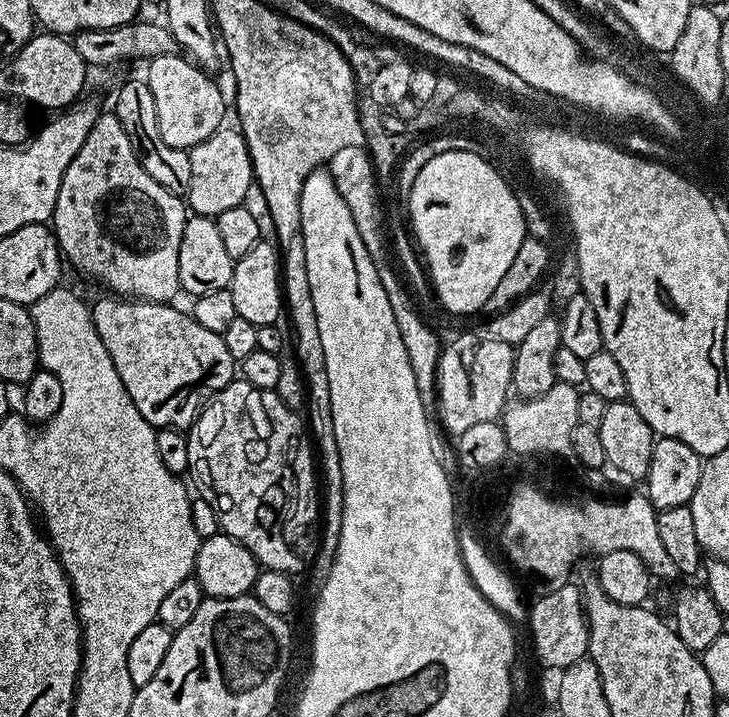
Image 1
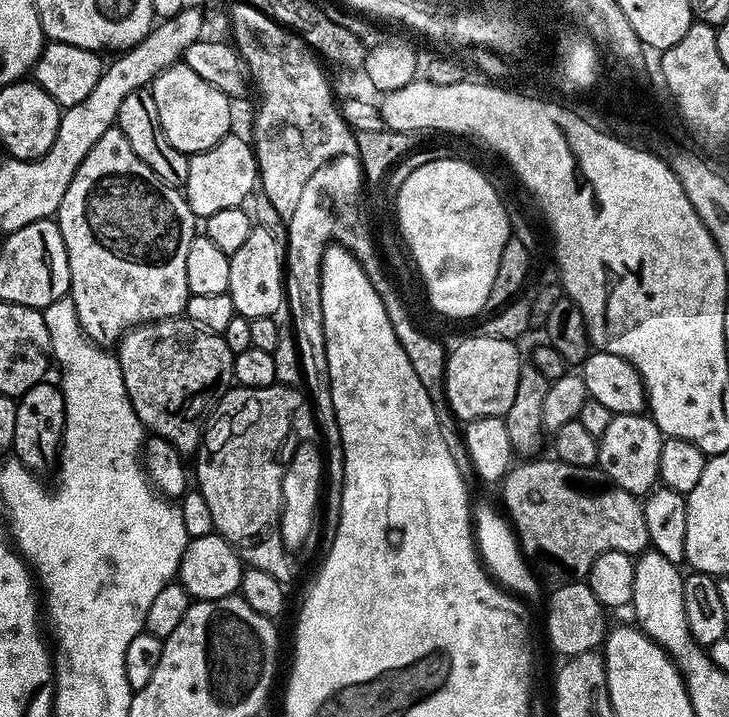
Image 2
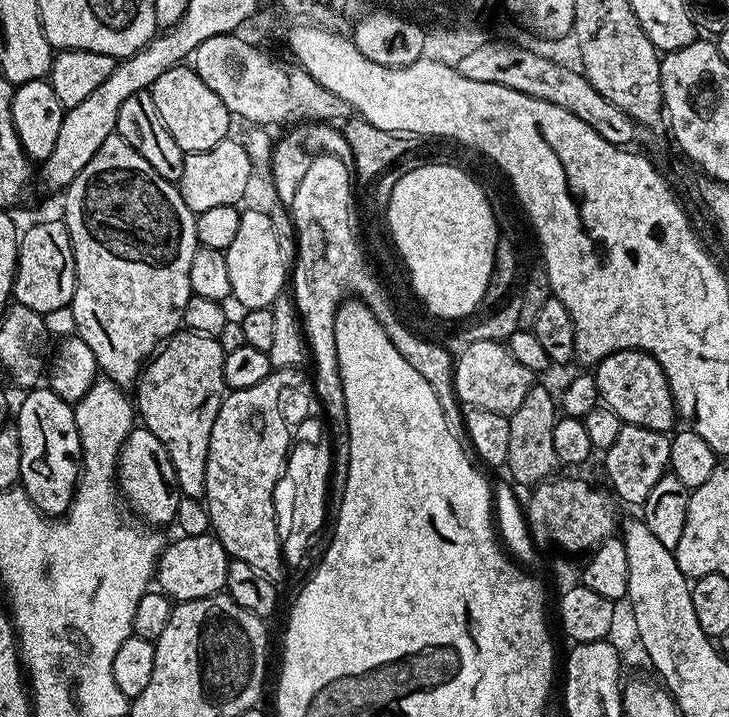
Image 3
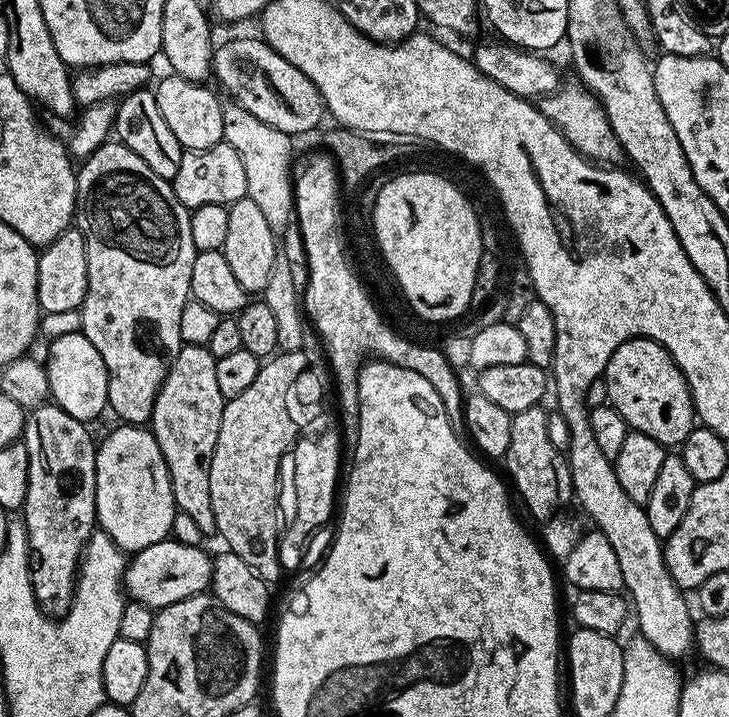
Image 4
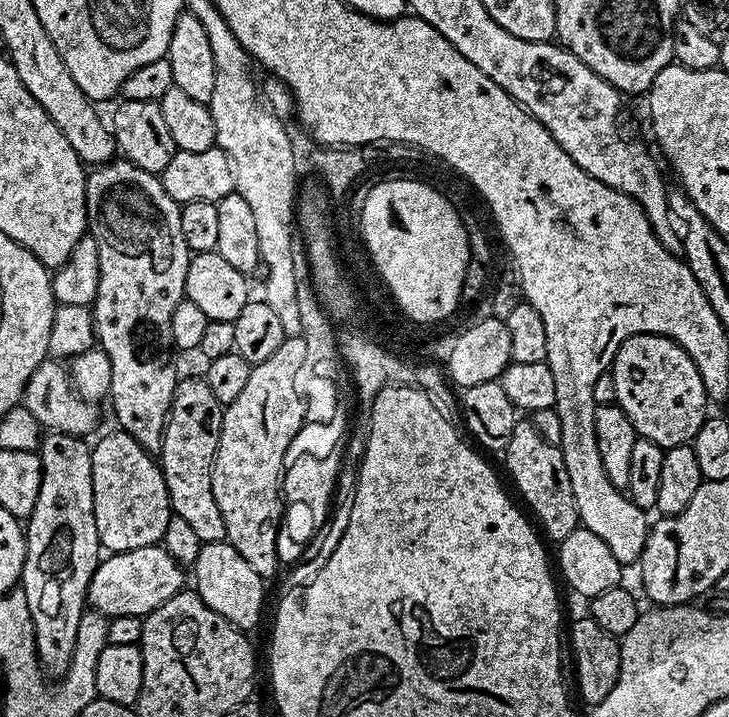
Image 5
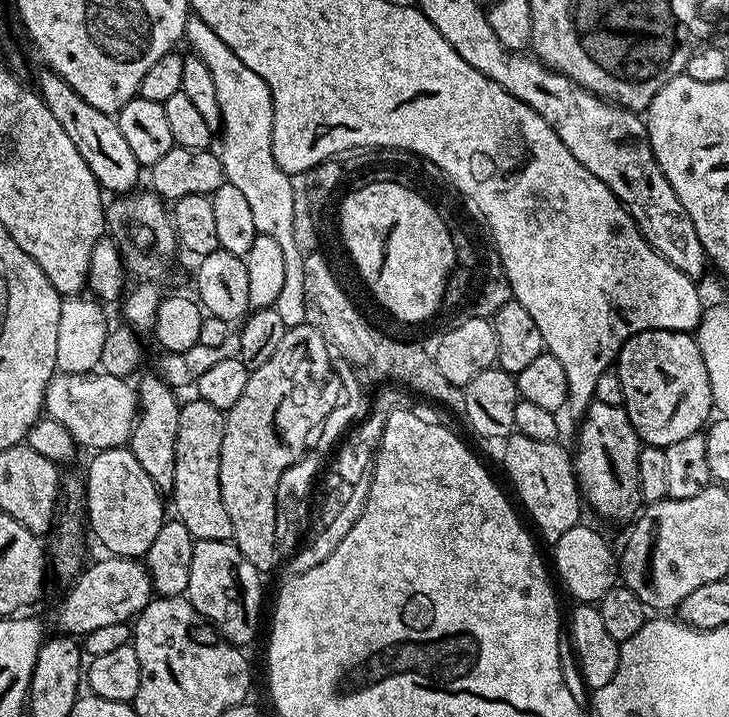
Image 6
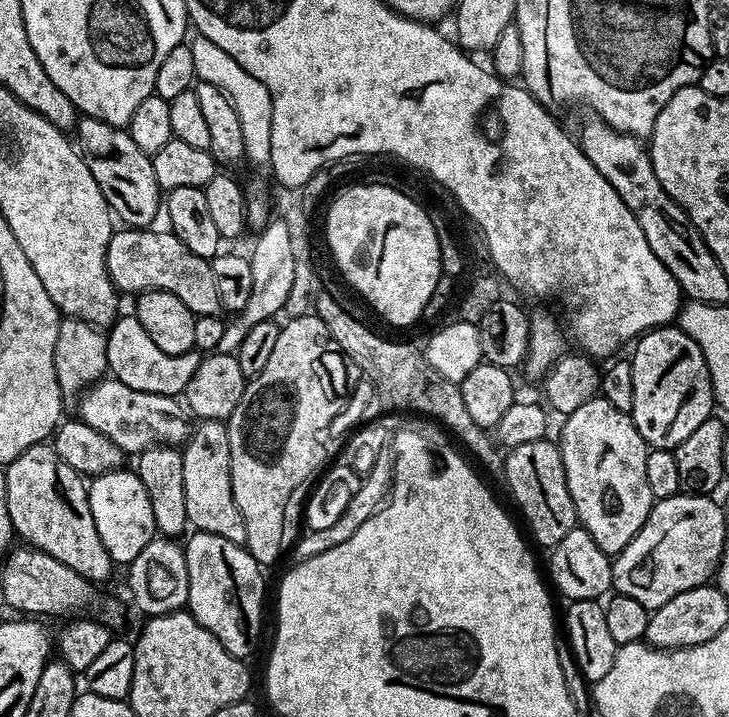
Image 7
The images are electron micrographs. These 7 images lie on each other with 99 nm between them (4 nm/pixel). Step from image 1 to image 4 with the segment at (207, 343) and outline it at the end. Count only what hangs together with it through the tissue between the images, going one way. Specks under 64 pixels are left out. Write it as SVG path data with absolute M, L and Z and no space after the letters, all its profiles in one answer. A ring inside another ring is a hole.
M184 344L179 354L171 357L150 421L150 430L162 450L162 458L166 458L166 470L170 470L170 486L174 486L176 511L189 515L197 523L198 530L206 534L216 532L214 506L210 502L210 462L214 458L214 446L218 446L218 430L222 430L222 414L226 403L222 390L218 390L215 369L216 360L205 345Z

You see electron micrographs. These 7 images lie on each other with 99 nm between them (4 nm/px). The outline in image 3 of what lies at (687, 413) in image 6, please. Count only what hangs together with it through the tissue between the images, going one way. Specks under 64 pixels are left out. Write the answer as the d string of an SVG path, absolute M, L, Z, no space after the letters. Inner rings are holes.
M618 350L595 365L594 375L603 407L614 410L625 424L646 426L646 430L671 433L677 427L676 403L662 366L650 354L630 350Z

